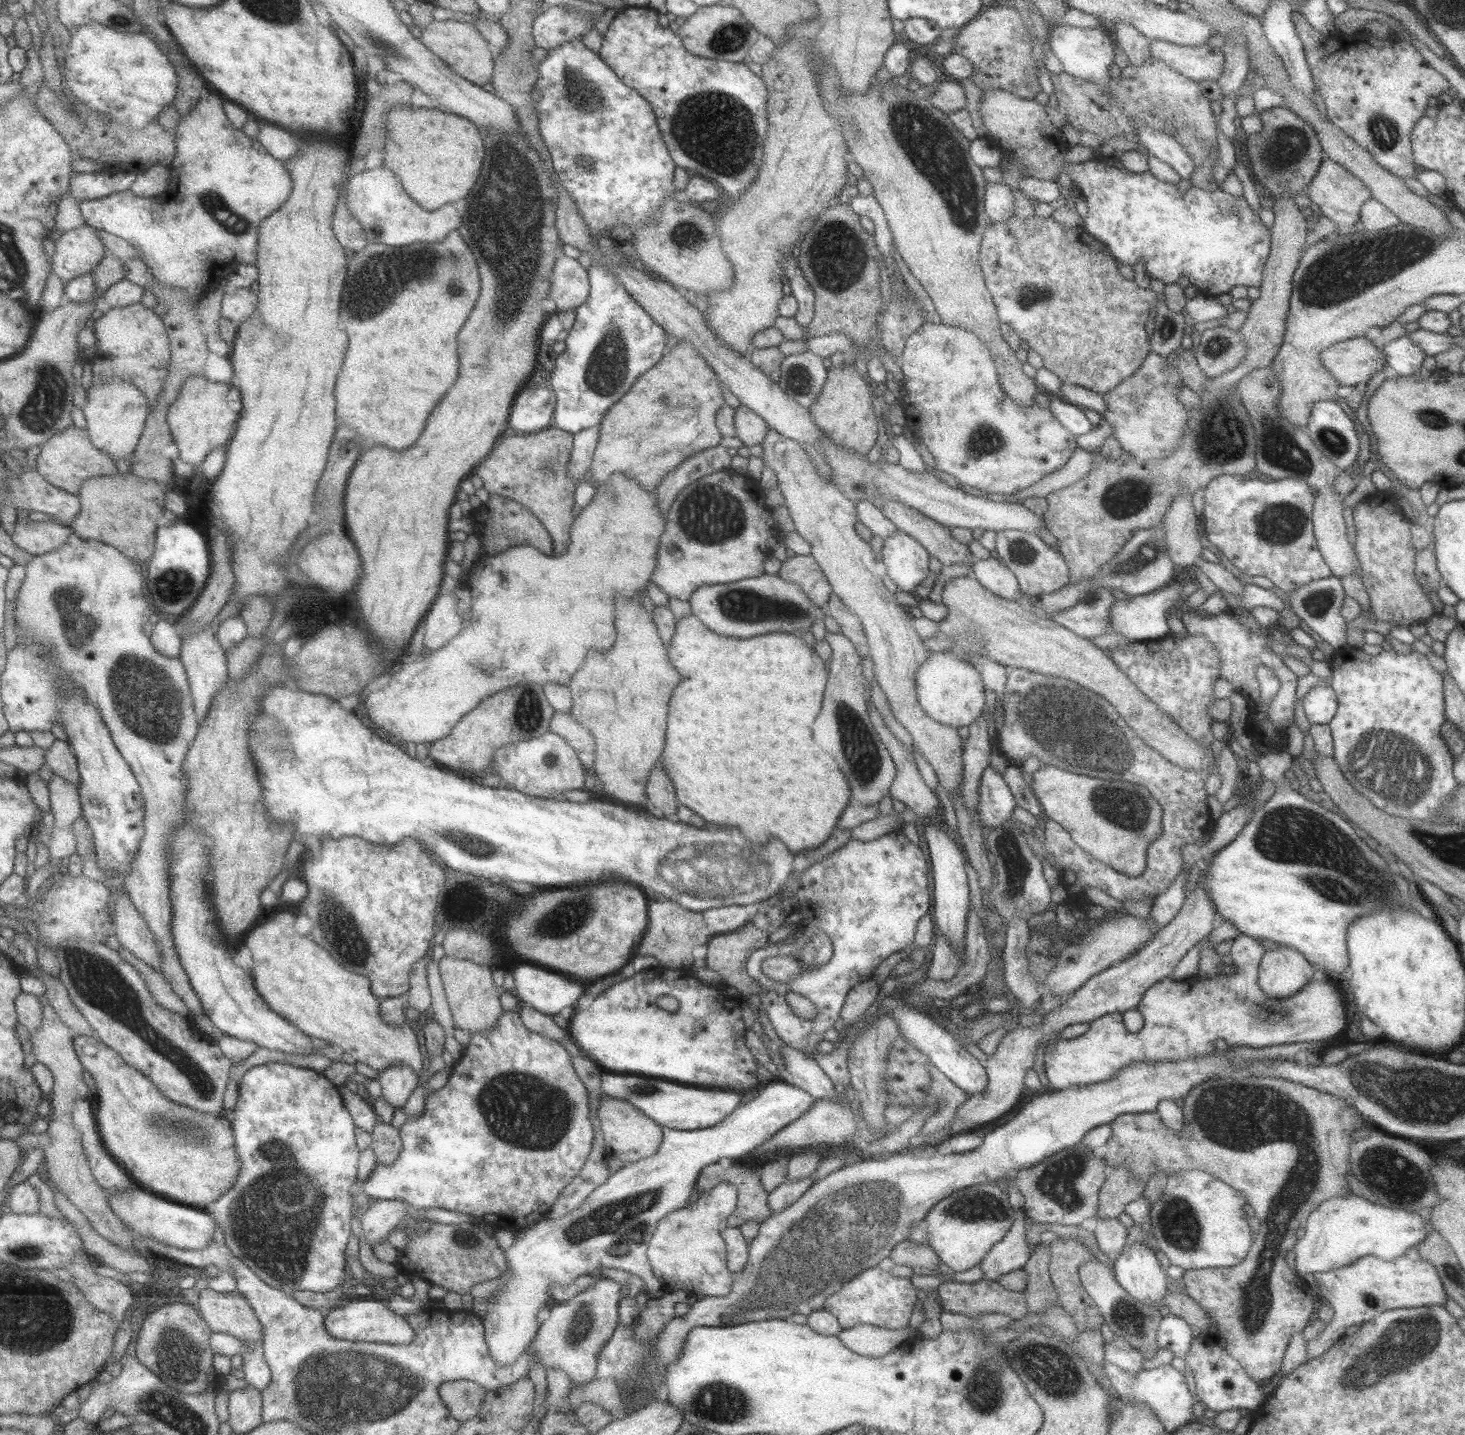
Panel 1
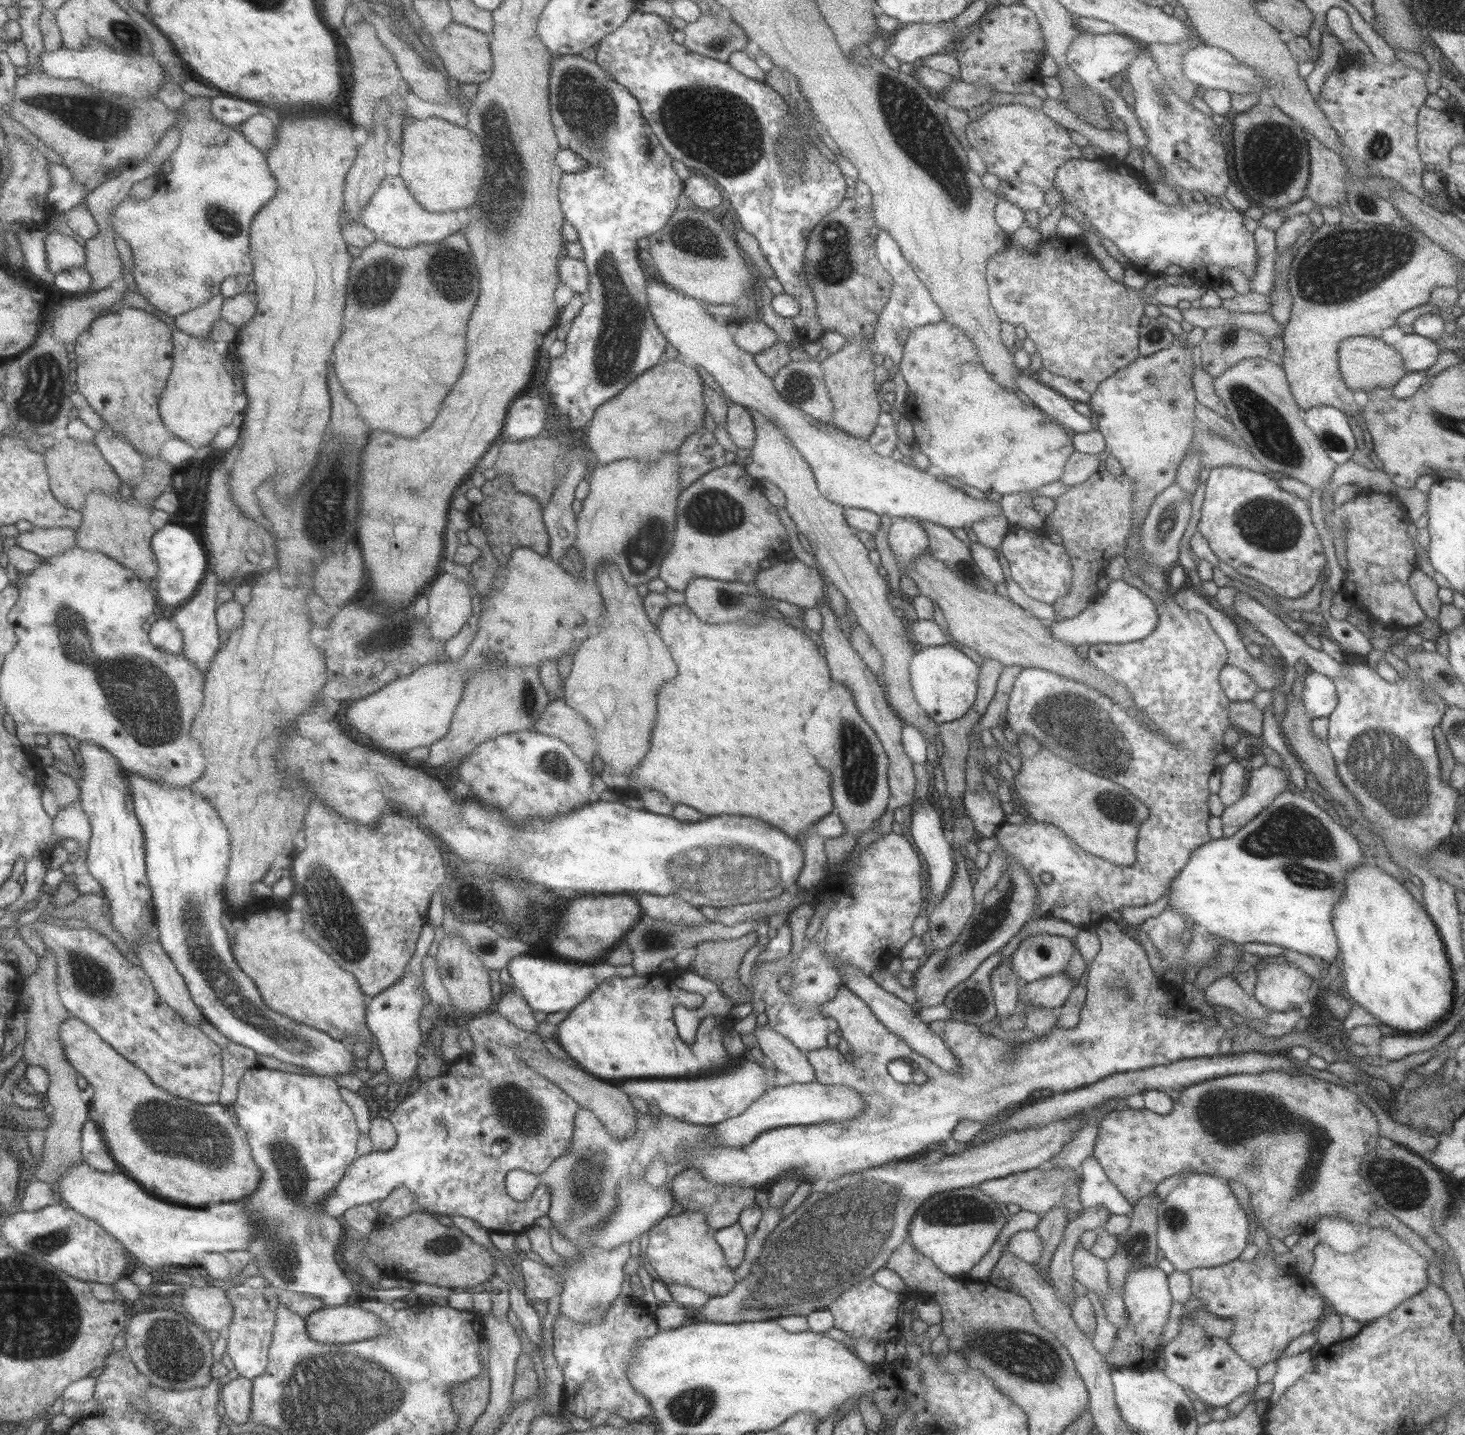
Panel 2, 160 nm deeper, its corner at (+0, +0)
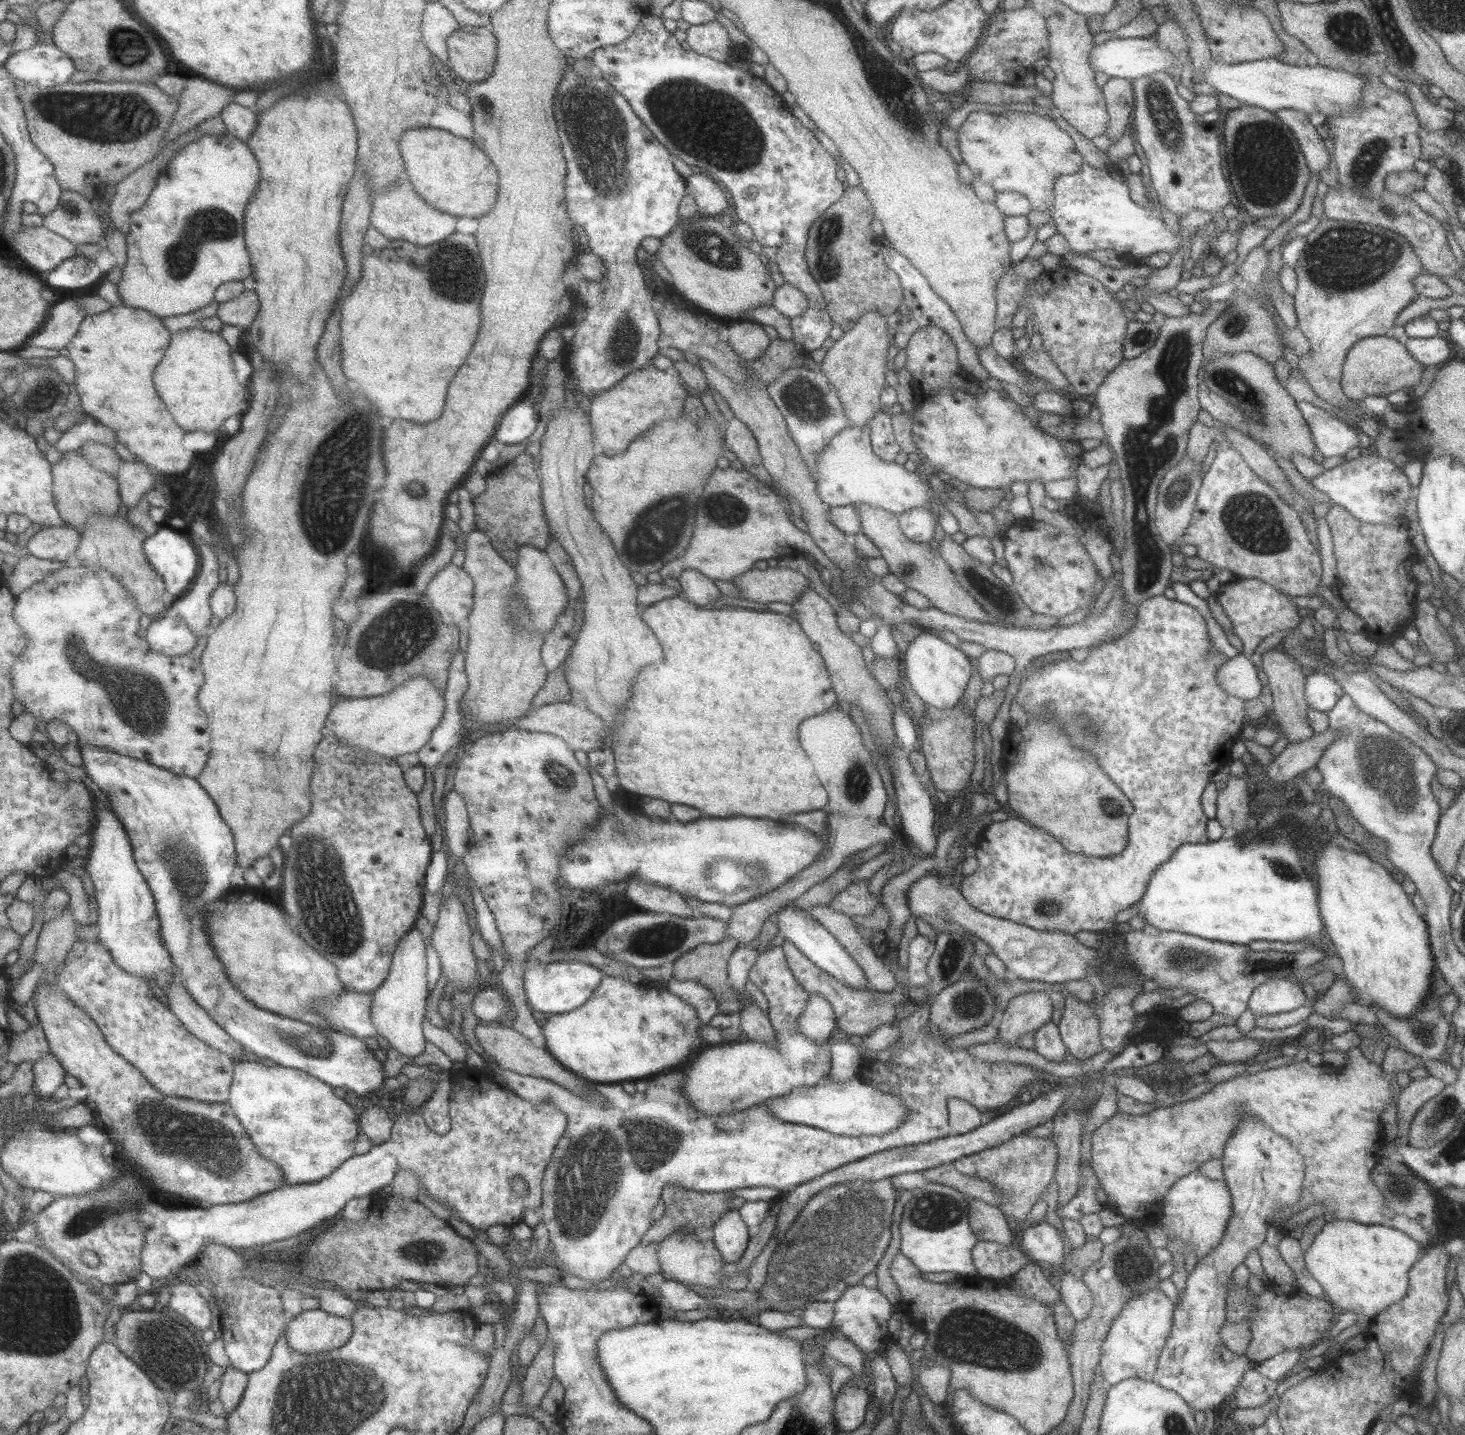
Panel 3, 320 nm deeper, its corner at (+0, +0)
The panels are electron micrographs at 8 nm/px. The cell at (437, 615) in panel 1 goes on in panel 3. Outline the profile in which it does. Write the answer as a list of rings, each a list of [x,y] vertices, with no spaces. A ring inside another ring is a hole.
[[[449,563],[438,570],[426,585],[424,595],[430,600],[431,610],[438,612],[439,620],[447,626],[465,623],[466,616],[471,610],[474,584],[471,577],[462,569]]]

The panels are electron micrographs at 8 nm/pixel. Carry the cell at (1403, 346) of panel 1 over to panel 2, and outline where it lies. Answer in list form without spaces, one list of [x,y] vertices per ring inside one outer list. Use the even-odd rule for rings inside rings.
[[[1408,331],[1392,346],[1401,355],[1406,372],[1410,373],[1429,368],[1448,343],[1434,341]]]

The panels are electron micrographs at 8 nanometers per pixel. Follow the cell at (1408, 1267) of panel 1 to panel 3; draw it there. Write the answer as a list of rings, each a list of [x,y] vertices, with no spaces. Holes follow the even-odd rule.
[[[1327,1219],[1320,1232],[1312,1240],[1311,1246],[1305,1250],[1304,1265],[1321,1285],[1330,1304],[1335,1304],[1347,1312],[1354,1312],[1360,1316],[1365,1315],[1372,1319],[1388,1304],[1399,1300],[1404,1295],[1408,1287],[1407,1271],[1422,1253],[1419,1243],[1392,1226]]]

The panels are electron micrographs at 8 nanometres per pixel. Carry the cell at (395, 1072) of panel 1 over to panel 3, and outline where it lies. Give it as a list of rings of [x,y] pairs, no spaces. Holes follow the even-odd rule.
[[[413,928],[399,937],[392,952],[392,959],[387,978],[371,997],[371,1020],[377,1034],[387,1040],[390,1048],[400,1054],[411,1057],[421,1054],[425,1040],[421,1023],[426,1013],[428,998],[427,978],[425,971],[425,945],[421,933]]]

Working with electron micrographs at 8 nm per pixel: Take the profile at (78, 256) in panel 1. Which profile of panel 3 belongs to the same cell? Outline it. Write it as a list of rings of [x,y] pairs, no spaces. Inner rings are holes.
[[[44,224],[21,226],[9,242],[22,258],[43,274],[54,271],[62,262],[79,254],[76,244]]]

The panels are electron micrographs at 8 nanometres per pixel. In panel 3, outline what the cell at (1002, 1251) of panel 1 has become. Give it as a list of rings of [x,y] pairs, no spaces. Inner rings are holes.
[[[1039,1221],[1033,1226],[1027,1226],[1022,1234],[1020,1247],[1031,1262],[1041,1266],[1053,1265],[1055,1268],[1063,1270],[1063,1240],[1059,1230],[1051,1224]]]

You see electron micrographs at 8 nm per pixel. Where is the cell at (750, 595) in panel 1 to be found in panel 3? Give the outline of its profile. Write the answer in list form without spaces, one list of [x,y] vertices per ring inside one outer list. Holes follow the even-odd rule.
[[[683,570],[676,578],[685,600],[696,604],[699,607],[713,607],[718,605],[718,598],[721,593],[715,587],[710,578],[707,578],[697,570]]]

